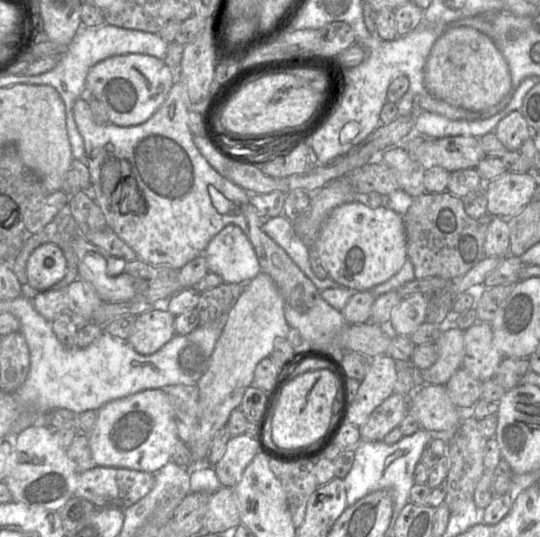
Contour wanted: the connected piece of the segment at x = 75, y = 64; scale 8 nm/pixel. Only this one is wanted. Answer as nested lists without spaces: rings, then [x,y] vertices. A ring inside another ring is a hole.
[[[107,23],[97,27],[84,27],[82,25],[55,68],[37,76],[19,75],[20,82],[17,83],[48,85],[57,90],[66,108],[66,127],[73,159],[86,161],[84,141],[74,120],[73,107],[77,99],[86,94],[86,78],[90,69],[107,58],[128,54],[143,54],[164,60],[167,48],[168,43],[155,33],[120,28]]]

